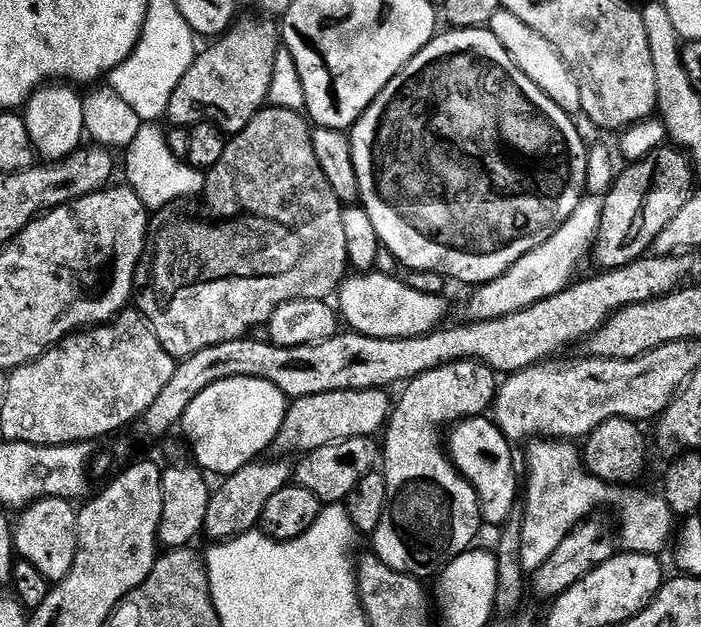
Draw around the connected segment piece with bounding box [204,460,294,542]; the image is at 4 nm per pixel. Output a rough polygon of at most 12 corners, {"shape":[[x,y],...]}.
{"shape":[[245,463],[213,491],[212,542],[251,533],[294,480],[290,463]]}

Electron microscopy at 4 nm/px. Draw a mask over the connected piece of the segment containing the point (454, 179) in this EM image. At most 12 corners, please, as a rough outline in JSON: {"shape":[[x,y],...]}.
{"shape":[[487,27],[350,128],[412,272],[479,286],[586,195],[569,113]]}

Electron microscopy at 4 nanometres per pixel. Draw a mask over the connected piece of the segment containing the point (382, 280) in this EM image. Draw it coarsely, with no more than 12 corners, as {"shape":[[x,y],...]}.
{"shape":[[381,270],[352,274],[338,291],[347,327],[379,340],[439,329],[443,295]]}

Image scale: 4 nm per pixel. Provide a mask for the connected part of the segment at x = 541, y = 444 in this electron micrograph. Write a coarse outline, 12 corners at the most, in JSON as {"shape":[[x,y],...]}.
{"shape":[[575,443],[526,449],[522,566],[535,574],[617,489]]}

